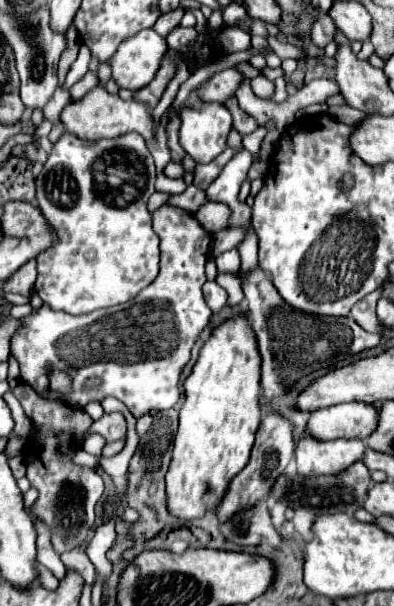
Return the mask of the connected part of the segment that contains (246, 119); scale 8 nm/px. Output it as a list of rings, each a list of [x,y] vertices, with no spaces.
[[[230,96],[230,98],[224,102],[224,106],[230,110],[230,114],[232,114],[232,118],[234,118],[234,128],[236,128],[240,134],[250,134],[250,132],[254,132],[254,130],[258,128],[258,122],[256,122],[250,114],[246,114],[244,110],[240,110],[236,96]]]

